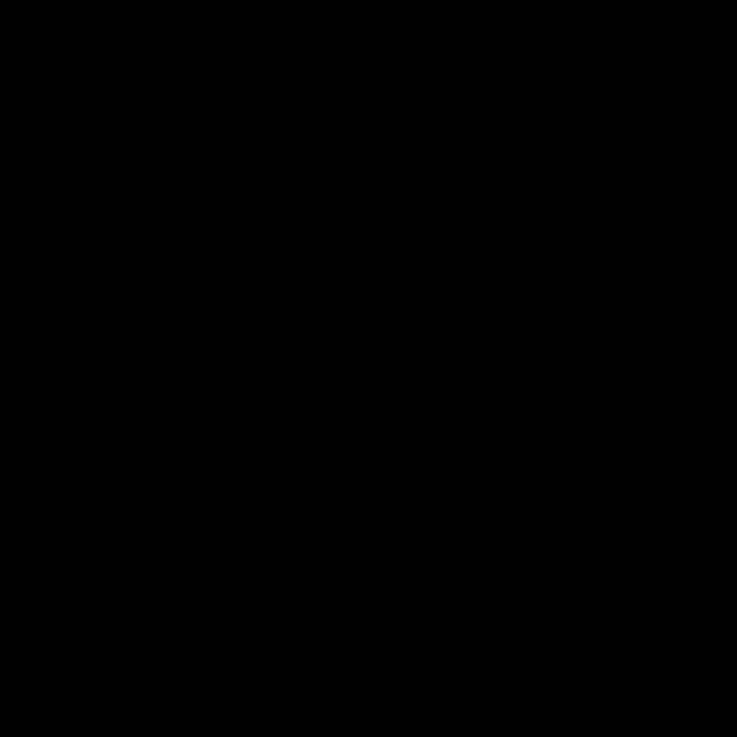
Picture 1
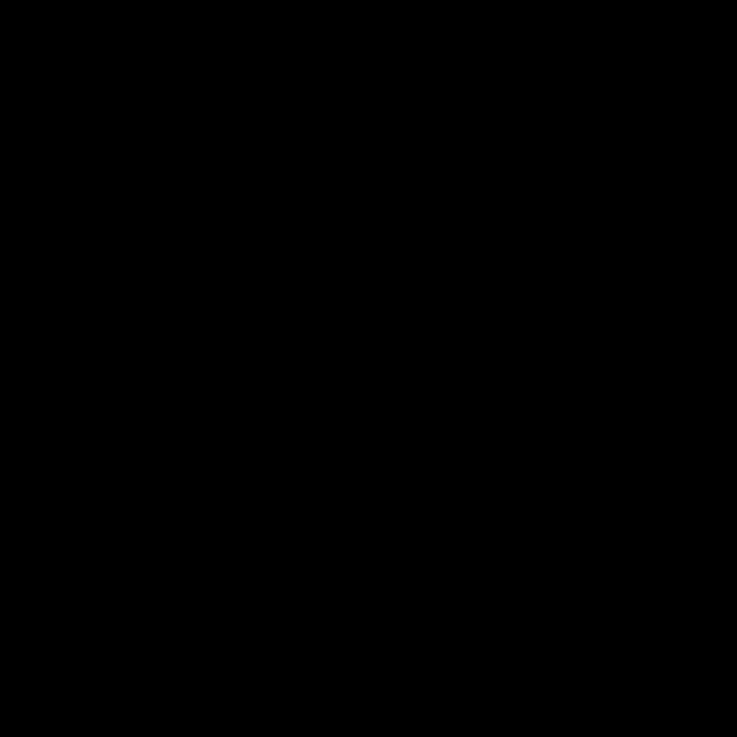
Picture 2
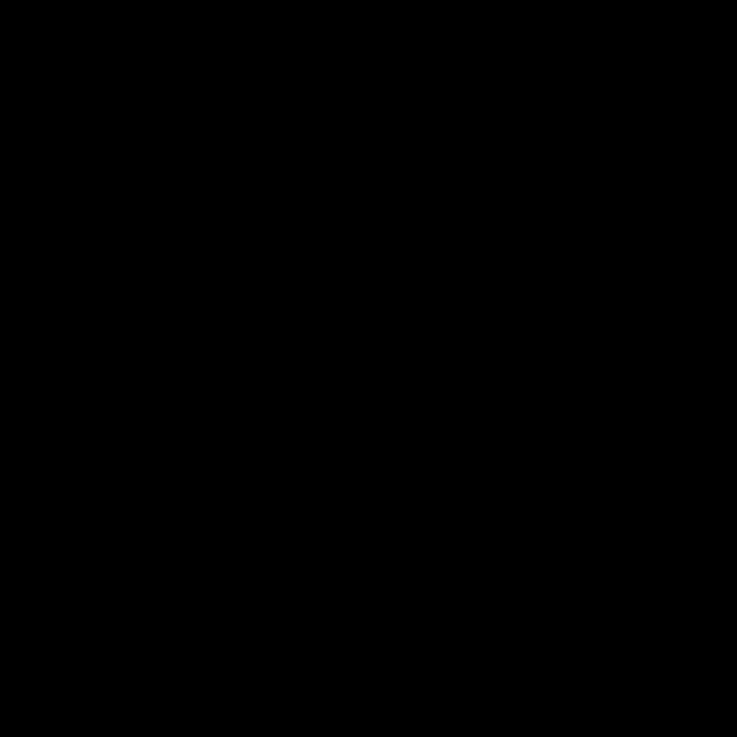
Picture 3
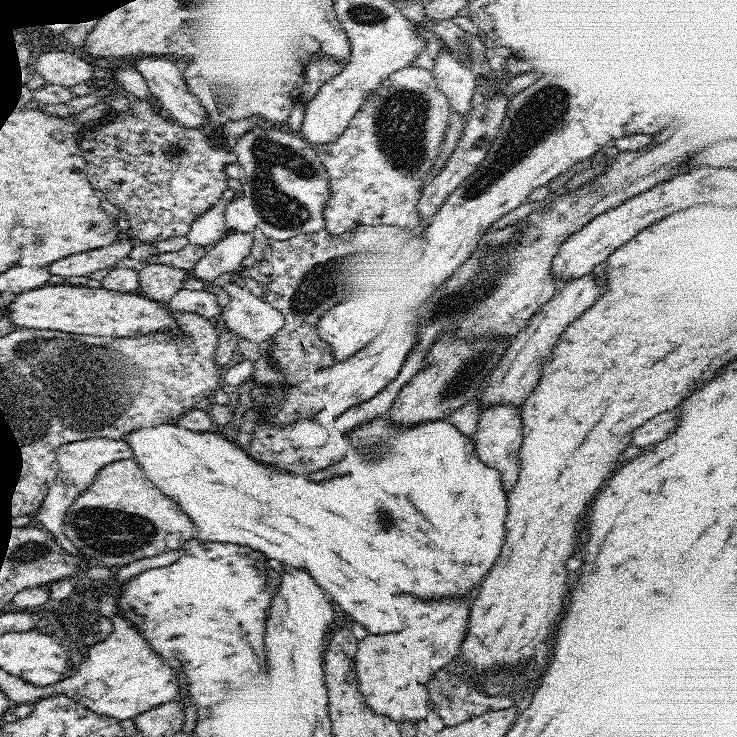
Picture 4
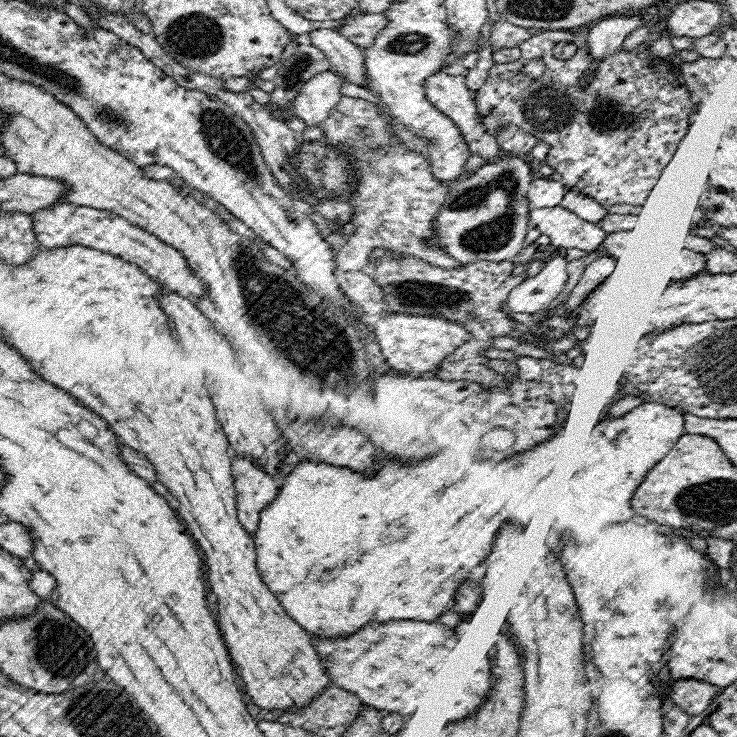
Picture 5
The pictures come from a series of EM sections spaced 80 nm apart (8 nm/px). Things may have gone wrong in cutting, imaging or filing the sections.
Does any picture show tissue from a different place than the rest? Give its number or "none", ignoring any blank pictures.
none

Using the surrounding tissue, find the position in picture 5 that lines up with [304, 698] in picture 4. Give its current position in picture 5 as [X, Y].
[550, 690]

